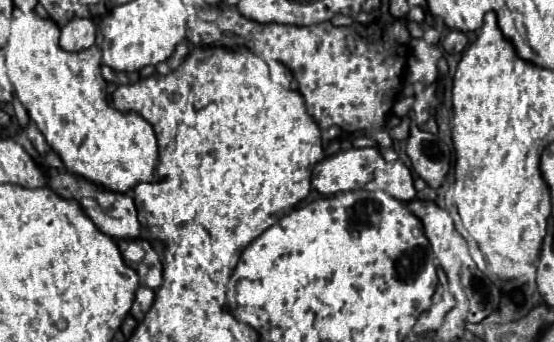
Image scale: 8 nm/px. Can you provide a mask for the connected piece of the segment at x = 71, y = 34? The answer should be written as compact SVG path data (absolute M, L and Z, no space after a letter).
M70 19L60 29L60 47L64 51L82 51L94 45L96 39L96 27L92 19Z

